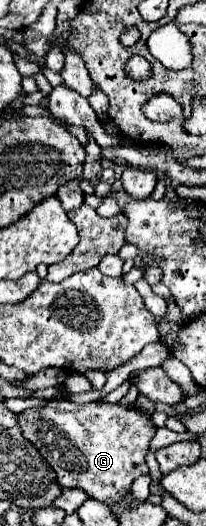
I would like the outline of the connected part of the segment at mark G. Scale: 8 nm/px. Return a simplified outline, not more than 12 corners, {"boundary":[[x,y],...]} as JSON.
{"boundary":[[49,400],[17,418],[63,488],[113,506],[149,474],[137,408]]}

